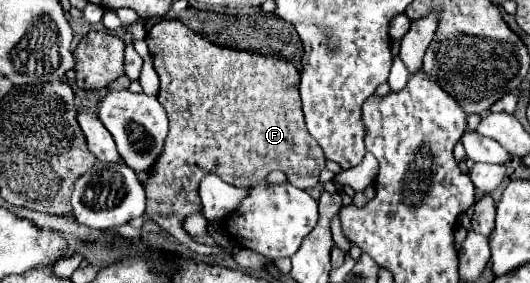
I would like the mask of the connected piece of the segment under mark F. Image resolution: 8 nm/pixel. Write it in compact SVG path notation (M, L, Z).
M162 20L154 24L146 36L146 44L154 58L154 70L160 76L158 102L164 106L170 120L170 132L164 142L164 150L148 174L144 186L148 196L146 216L162 230L172 234L178 242L186 244L192 252L206 256L208 248L194 242L192 236L182 228L182 220L188 214L202 210L198 182L204 174L218 174L224 182L242 188L256 186L256 182L274 170L284 172L288 182L300 190L310 190L318 184L318 168L320 172L324 170L326 158L318 142L304 126L304 114L300 110L298 96L300 72L288 60L216 46L186 28L180 20Z

